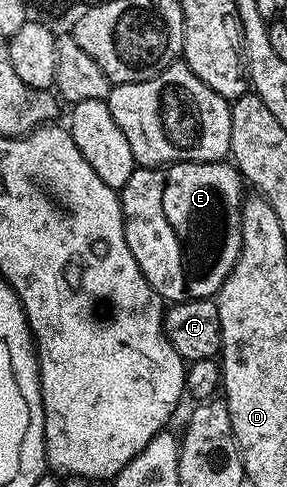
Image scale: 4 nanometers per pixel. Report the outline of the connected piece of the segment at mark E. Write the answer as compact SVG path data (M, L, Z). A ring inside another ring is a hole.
M227 161L217 163L169 163L166 167L136 166L135 172L129 177L129 181L121 188L125 241L129 241L129 253L133 253L133 261L137 261L141 273L145 273L149 285L158 293L160 299L171 303L183 303L186 299L210 299L218 296L221 285L225 285L225 277L229 277L229 273L241 253L241 213L243 212L243 200L245 198L243 187L245 188L245 180L239 174L238 167Z

